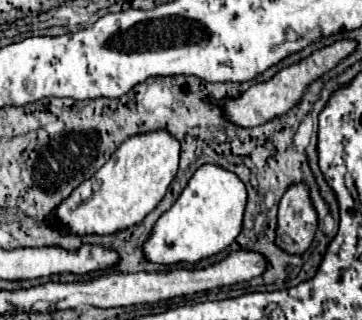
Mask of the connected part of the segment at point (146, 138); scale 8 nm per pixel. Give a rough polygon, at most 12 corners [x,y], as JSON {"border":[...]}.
{"border":[[134,134],[50,218],[74,234],[144,220],[176,176],[180,142]]}

